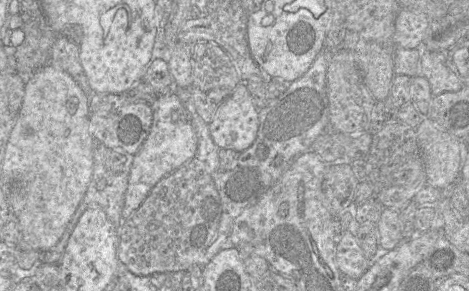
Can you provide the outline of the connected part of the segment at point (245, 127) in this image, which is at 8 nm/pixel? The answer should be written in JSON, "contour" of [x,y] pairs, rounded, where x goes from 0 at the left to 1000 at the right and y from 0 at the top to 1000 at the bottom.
{"contour":[[[525,285],[507,289],[465,364],[446,443],[465,509],[512,526],[542,491],[552,443],[552,375]]]}

